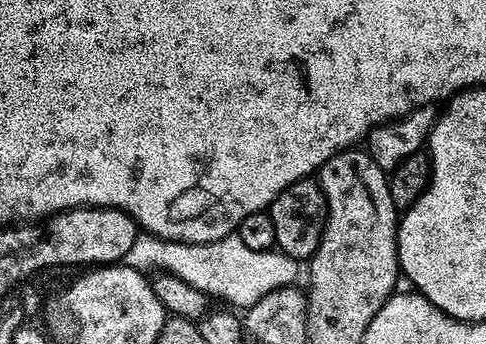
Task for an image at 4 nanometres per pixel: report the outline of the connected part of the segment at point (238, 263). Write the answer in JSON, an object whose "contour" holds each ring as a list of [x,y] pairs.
{"contour":[[[139,234],[133,246],[129,246],[129,252],[123,256],[122,263],[144,274],[150,273],[150,268],[159,268],[155,270],[181,278],[181,282],[197,286],[210,297],[224,296],[229,303],[236,304],[231,306],[246,310],[273,289],[296,283],[295,264],[291,259],[288,253],[278,250],[249,250],[237,234],[208,244],[183,244],[180,240],[163,240],[159,236]]]}

